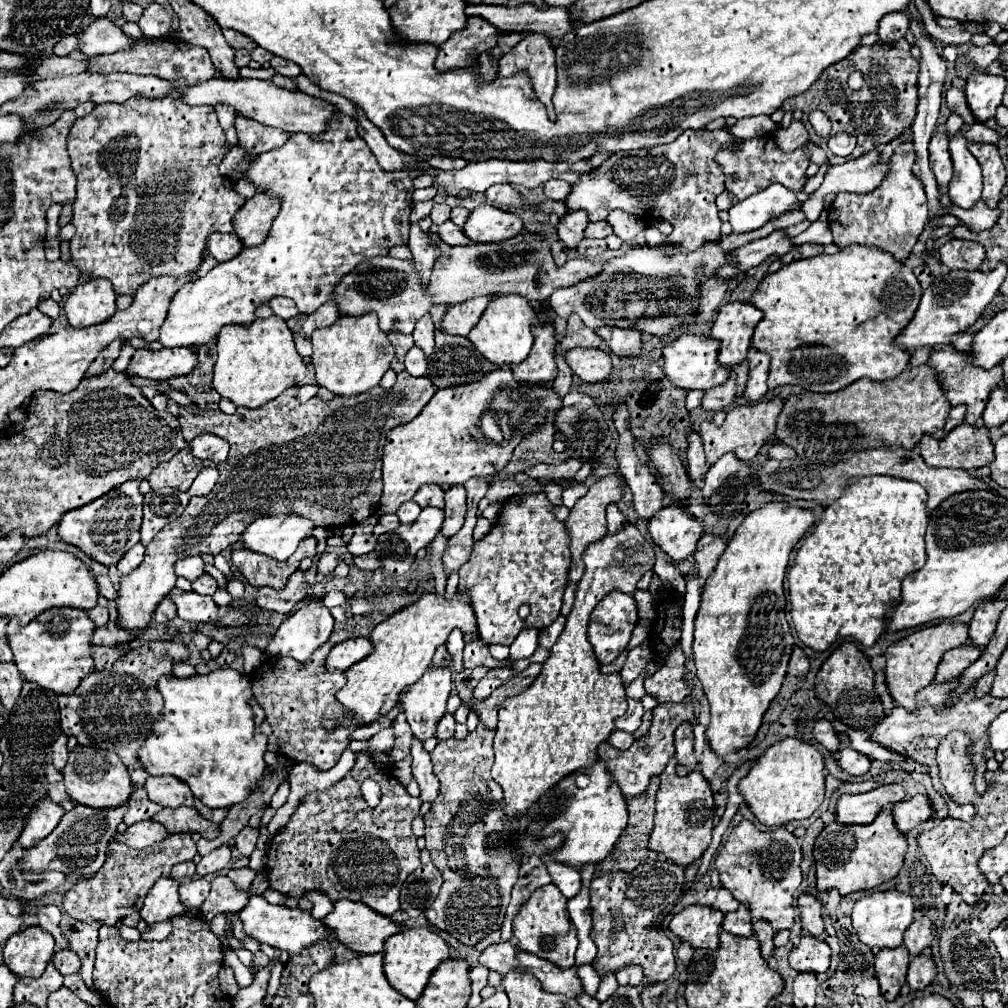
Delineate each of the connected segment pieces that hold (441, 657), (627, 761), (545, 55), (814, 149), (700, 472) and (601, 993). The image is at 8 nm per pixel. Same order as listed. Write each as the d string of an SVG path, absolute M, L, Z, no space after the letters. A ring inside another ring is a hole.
M440 645L440 647L436 649L436 653L434 653L434 661L432 661L432 663L434 663L434 665L446 665L446 667L452 667L454 659L452 659L450 651L446 649L446 645Z
M686 697L682 703L660 703L660 705L656 705L656 709L652 711L650 731L642 739L634 741L626 751L620 751L620 749L608 745L606 741L598 747L598 761L606 763L610 777L618 783L624 797L640 795L648 787L650 777L660 775L664 771L668 759L674 755L674 731L684 721L696 723L692 697Z
M528 33L516 47L500 57L500 75L514 75L526 69L532 77L538 99L548 107L548 117L554 119L552 95L556 87L554 43L542 33Z
M808 141L806 145L802 145L806 151L810 151L810 163L818 163L818 165L822 165L824 161L826 161L826 153L818 147L818 145L814 145L812 141Z
M690 433L688 435L688 441L690 441L690 447L688 447L688 471L690 471L690 477L696 481L696 483L702 483L704 475L708 473L710 465L706 461L706 455L704 455L704 447L702 447L702 439L698 433Z
M606 971L602 981L600 981L600 987L598 987L598 993L596 993L596 999L602 1001L602 999L608 999L608 995L612 995L612 991L616 991L618 987L618 981L616 981L616 975L614 971Z

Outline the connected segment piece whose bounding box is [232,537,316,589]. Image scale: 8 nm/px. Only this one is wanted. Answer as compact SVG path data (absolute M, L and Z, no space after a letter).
M306 537L300 541L296 553L288 561L276 561L268 555L260 555L248 549L234 549L232 551L232 563L234 567L246 577L250 585L256 587L274 587L282 589L288 581L288 577L298 571L300 561L304 557L316 557L316 539Z

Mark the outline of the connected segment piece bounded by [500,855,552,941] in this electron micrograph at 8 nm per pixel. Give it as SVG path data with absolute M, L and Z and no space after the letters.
M532 855L528 857L526 863L522 863L520 867L520 875L518 875L518 881L512 889L512 901L508 905L508 911L506 911L506 921L502 925L502 941L510 941L512 939L512 915L516 915L518 911L518 905L528 899L530 891L534 891L536 887L542 887L546 883L552 883L550 879L550 873L546 871L546 865L542 863L542 859L538 855Z

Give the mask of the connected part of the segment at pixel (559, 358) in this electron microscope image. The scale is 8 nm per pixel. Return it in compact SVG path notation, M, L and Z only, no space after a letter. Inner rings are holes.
M556 353L556 365L558 365L558 377L556 377L556 383L554 383L554 393L560 395L560 399L570 391L570 385L572 385L572 369L568 367L566 359L562 353Z

